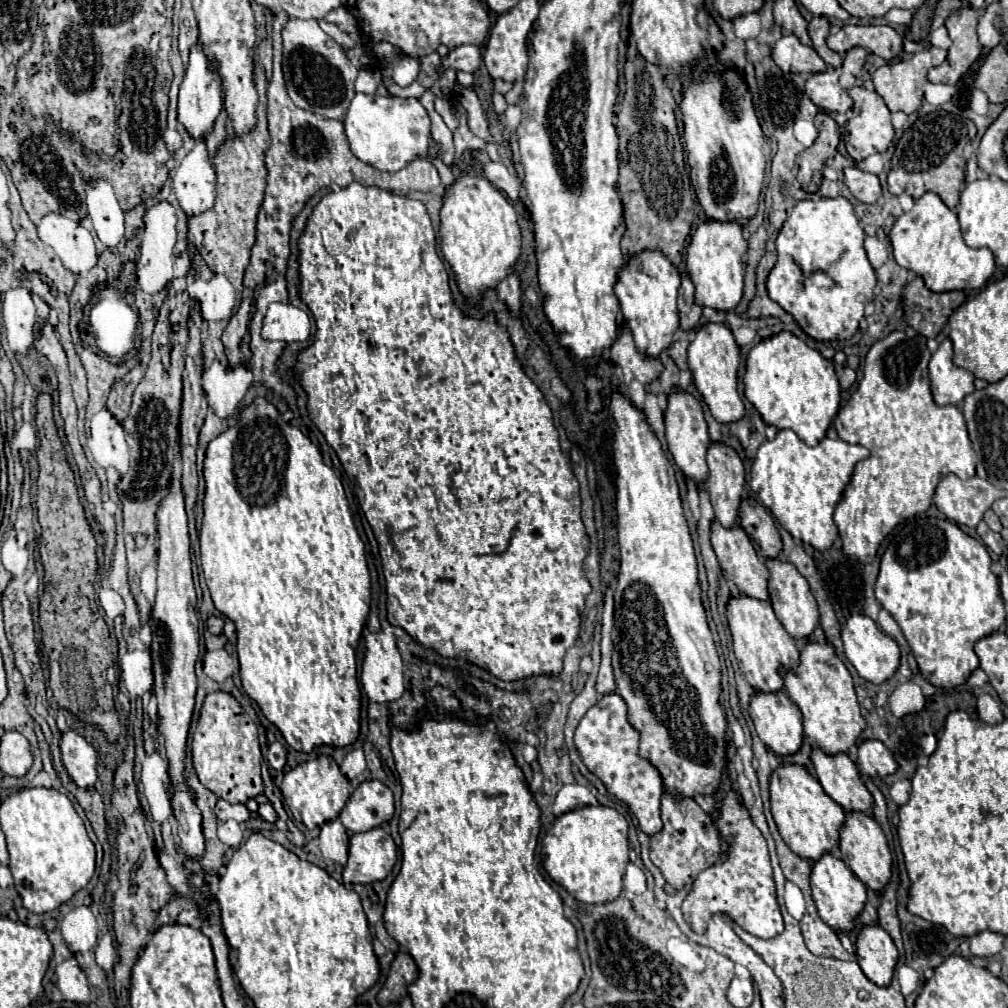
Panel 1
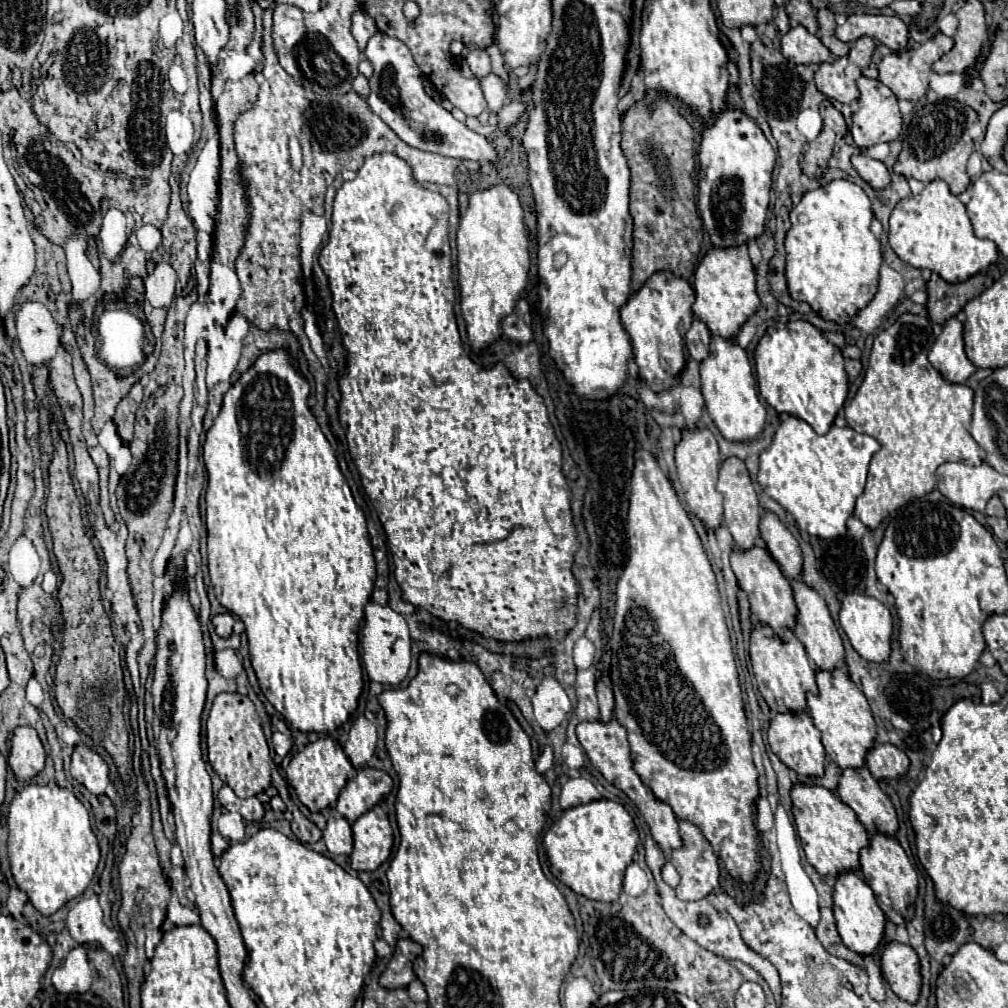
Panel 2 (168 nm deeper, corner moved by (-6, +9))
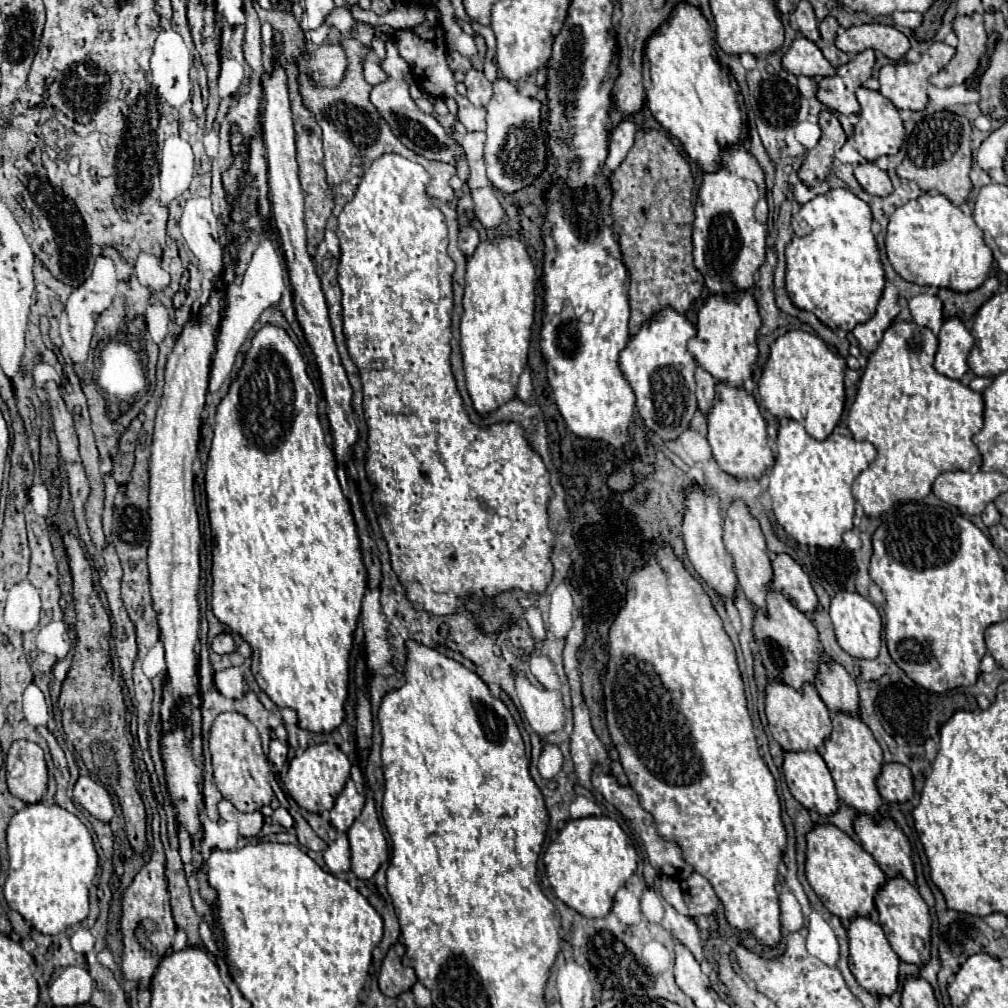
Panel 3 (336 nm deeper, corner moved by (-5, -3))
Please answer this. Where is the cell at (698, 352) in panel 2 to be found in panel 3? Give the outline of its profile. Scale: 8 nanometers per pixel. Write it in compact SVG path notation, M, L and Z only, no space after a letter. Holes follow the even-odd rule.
M697 367L695 371L695 381L697 381L697 403L703 415L707 415L713 407L713 399L715 399L715 379L707 373L701 371L701 367Z

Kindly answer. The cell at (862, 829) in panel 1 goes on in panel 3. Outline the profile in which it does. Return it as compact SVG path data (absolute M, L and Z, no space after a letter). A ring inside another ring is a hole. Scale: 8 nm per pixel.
M889 879L885 887L879 889L875 905L879 913L879 925L883 927L889 945L899 955L899 959L917 967L925 965L931 959L931 915L919 891L907 879Z

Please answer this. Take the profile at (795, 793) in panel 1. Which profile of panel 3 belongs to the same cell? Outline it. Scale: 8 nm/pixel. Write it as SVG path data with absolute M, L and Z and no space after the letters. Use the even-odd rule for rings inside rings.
M817 825L807 835L807 879L821 903L843 923L849 923L855 917L871 917L871 913L875 915L875 895L887 883L887 877L881 867L877 867L875 859L855 839L851 839L833 825Z

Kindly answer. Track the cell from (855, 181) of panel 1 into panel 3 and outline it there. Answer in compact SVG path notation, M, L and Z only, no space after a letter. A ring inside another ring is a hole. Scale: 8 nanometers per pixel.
M861 163L855 167L855 177L857 181L861 183L861 187L871 193L871 195L889 195L893 193L893 185L891 185L891 179L887 175L887 171L879 169L875 163Z

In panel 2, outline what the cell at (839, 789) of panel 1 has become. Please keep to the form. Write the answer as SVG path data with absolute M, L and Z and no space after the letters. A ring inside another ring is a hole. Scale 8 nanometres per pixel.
M842 769L836 793L854 809L866 831L896 835L896 811L868 769Z

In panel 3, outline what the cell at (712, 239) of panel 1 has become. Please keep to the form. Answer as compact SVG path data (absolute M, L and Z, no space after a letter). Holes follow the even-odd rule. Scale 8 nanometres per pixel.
M747 291L747 295L739 295L737 303L727 301L723 295L711 295L697 315L697 335L689 341L687 351L693 355L693 359L697 361L697 365L701 369L705 369L707 373L713 375L713 379L717 383L727 383L731 387L743 387L745 381L753 375L753 369L759 359L759 349L757 349L759 327L761 327L761 317L757 313L757 303L749 291Z

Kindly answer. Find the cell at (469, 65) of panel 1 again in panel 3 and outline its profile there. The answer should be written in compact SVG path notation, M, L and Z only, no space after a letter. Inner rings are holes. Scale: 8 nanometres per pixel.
M475 69L467 71L465 75L465 87L467 87L467 99L477 105L477 107L487 107L491 95L493 95L493 87L487 81L487 77Z

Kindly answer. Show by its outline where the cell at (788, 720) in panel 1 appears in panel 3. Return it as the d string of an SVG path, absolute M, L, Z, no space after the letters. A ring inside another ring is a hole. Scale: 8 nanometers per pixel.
M785 751L783 771L791 795L819 815L833 815L839 807L833 777L819 753Z

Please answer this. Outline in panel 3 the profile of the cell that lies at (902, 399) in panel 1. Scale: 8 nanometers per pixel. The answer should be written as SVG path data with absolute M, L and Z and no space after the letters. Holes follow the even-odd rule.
M893 321L875 351L871 351L867 367L859 379L855 403L847 415L847 427L855 439L875 445L875 461L859 473L853 483L853 497L863 507L865 515L877 519L897 501L917 501L931 493L933 481L941 471L973 471L981 469L981 455L973 443L973 435L983 427L983 395L969 389L965 383L949 379L935 371L933 361L937 353L937 337L931 329L913 321Z

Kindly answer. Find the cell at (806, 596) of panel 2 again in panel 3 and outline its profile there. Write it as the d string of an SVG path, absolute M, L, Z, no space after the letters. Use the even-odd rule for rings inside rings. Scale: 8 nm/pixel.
M823 655L815 687L831 713L859 717L859 693L855 681L839 663L827 655Z

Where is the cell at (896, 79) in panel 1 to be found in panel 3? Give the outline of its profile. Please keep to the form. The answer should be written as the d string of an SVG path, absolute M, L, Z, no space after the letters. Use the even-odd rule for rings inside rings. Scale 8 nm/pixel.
M935 41L931 45L931 51L921 55L919 63L907 63L907 61L899 61L893 65L885 65L879 71L879 83L881 89L879 93L883 97L887 97L897 109L909 109L909 111L923 111L927 107L927 87L929 87L929 77L937 71L943 69L943 65L949 63L949 59L955 55L955 49Z

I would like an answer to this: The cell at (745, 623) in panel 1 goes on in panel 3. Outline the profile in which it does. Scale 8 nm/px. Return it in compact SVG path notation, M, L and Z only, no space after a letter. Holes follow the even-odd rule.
M769 681L767 697L765 697L765 713L767 713L769 731L773 739L785 751L817 751L819 753L833 731L829 711L813 685L805 685L803 693L797 693L791 687L785 687L783 683Z

